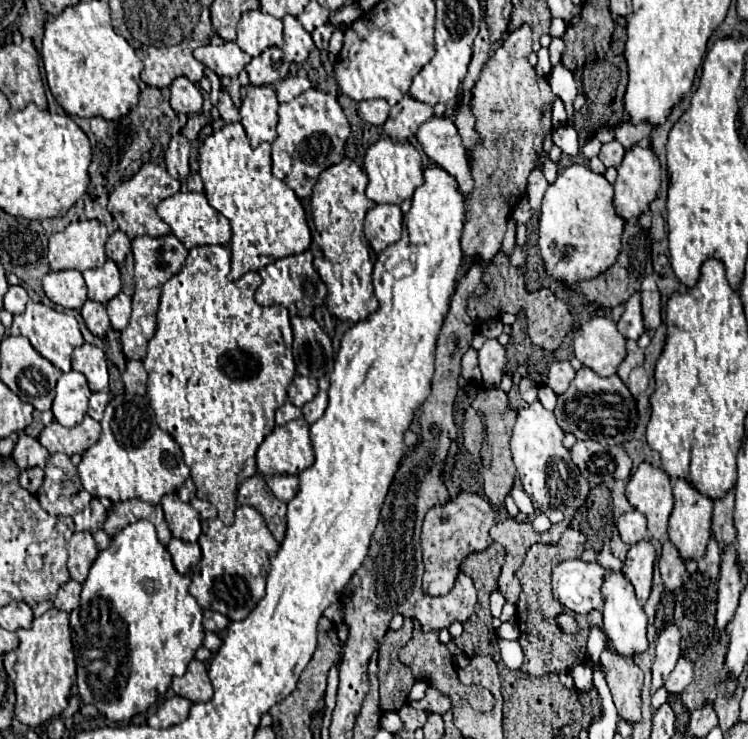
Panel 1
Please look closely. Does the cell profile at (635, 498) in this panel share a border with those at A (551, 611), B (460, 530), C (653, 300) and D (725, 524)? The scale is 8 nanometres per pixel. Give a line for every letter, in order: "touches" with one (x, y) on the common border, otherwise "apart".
A: apart
B: apart
C: apart
D: apart

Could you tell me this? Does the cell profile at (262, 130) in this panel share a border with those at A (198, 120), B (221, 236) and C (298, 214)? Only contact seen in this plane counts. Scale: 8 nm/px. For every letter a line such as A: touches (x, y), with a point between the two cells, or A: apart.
A: apart
B: apart
C: touches (249, 139)

